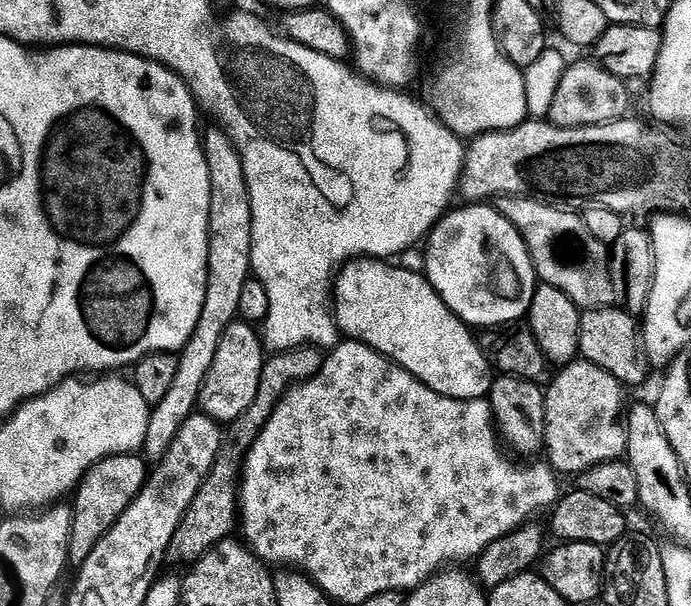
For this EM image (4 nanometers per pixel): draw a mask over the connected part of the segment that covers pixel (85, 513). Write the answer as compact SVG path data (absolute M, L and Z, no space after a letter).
M138 454L109 456L93 465L82 477L74 492L74 522L69 557L76 564L82 564L93 552L94 546L100 544L115 527L120 514L128 508L130 502L142 490L148 478L148 464Z

